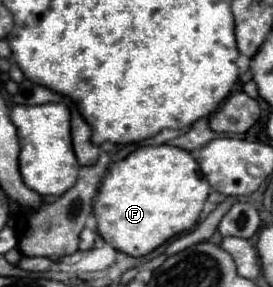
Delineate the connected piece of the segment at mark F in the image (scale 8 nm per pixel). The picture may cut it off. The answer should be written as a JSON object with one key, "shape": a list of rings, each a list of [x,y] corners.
{"shape":[[[173,145],[141,147],[109,167],[109,171],[99,187],[99,195],[97,195],[97,201],[93,207],[93,213],[97,219],[97,231],[117,251],[123,251],[131,257],[143,257],[143,255],[155,251],[165,241],[169,241],[171,237],[175,237],[183,231],[189,231],[197,223],[209,191],[211,191],[209,181],[201,175],[199,163],[195,161],[193,153],[173,147]]]}

